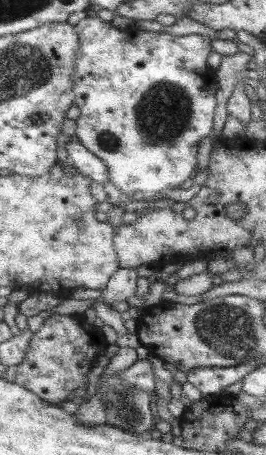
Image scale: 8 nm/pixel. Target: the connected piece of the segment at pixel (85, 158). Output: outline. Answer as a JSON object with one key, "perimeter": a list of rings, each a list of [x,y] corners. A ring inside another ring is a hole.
{"perimeter":[[[77,137],[64,144],[68,153],[68,159],[76,167],[80,173],[86,177],[90,177],[98,184],[109,181],[110,173],[108,173],[108,165],[98,156],[94,155],[90,150],[83,146]]]}

